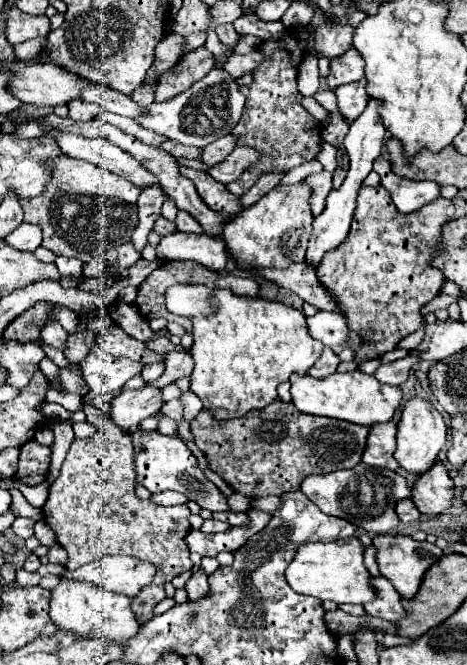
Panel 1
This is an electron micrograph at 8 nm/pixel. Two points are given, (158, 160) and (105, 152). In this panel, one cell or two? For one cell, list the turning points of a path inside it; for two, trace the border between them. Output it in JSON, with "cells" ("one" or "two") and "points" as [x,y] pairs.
{"cells":"two","points":[[92,138],[107,139],[110,143],[126,150],[126,153],[135,157],[142,164],[142,167],[153,173],[158,180]]}

